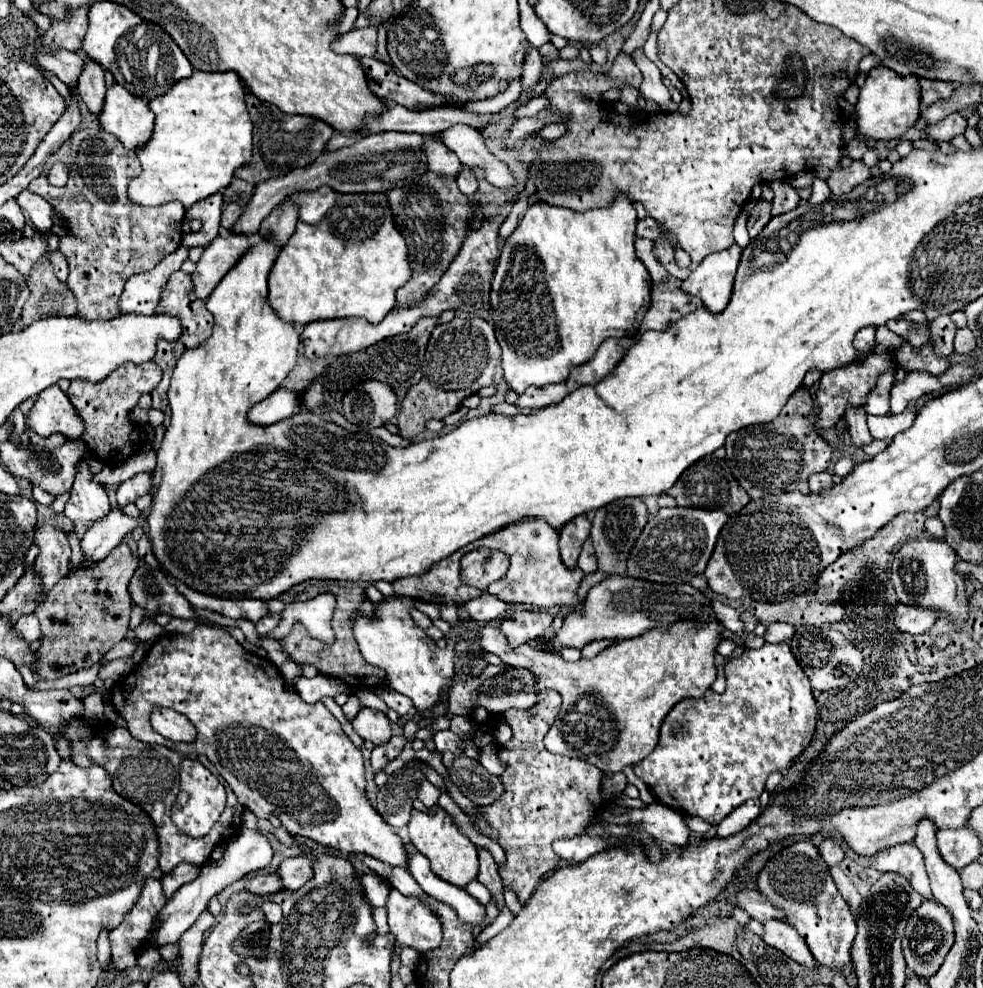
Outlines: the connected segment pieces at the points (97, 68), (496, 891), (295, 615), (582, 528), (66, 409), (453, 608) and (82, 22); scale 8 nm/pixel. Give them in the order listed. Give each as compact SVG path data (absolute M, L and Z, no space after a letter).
M85 57L85 65L83 65L83 71L77 81L77 93L85 101L87 109L95 115L101 111L101 101L105 97L105 89L107 89L107 85L105 85L105 77L103 77L103 67L97 61L91 61L89 57Z
M479 847L479 875L477 875L477 879L483 885L487 885L491 895L497 899L499 909L503 909L505 903L503 903L503 881L499 875L499 865L495 863L493 855L485 847Z
M321 593L309 601L301 603L291 603L285 607L281 621L277 627L269 633L271 639L283 639L285 635L291 633L291 627L295 621L303 623L309 631L311 637L323 641L323 643L333 643L333 627L331 627L331 617L335 609L335 597L331 593Z
M579 515L575 519L571 519L565 527L561 527L561 559L567 567L575 567L581 547L585 543L585 539L589 537L591 531L591 521L585 515Z
M51 385L37 395L35 407L27 417L27 425L41 437L63 433L67 439L81 437L85 429L81 417L77 415L77 409L59 389L59 385Z
M441 605L441 619L447 621L449 625L459 623L459 609L461 605Z
M81 5L73 9L67 19L53 21L49 31L45 31L45 45L49 45L49 49L79 51L87 29L87 11L89 7Z

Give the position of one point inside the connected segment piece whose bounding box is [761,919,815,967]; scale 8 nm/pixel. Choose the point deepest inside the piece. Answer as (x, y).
(777, 933)

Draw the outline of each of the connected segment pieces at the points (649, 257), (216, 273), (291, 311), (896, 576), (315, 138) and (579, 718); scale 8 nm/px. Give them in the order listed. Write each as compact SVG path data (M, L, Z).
M637 239L637 257L641 257L645 261L645 267L653 279L653 285L651 285L651 303L649 303L649 309L645 311L645 317L643 317L643 323L641 323L641 333L645 329L667 329L669 325L673 325L673 321L679 321L683 315L703 307L703 301L699 297L693 297L685 291L681 291L681 279L675 279L673 275L669 275L663 265L659 263L659 259L655 257L653 253L653 241L651 239Z
M229 235L229 237L215 237L213 243L207 245L201 259L197 261L197 271L193 277L193 291L197 299L207 299L213 287L223 279L223 275L235 265L235 261L249 249L247 237Z
M353 193L353 195L343 195L339 197L337 205L327 213L327 217L317 223L317 225L309 225L303 221L297 221L297 229L291 235L291 239L287 241L287 245L283 247L283 251L279 253L271 273L269 273L269 305L273 307L273 311L279 315L279 319L287 321L287 323L311 323L311 321L319 321L319 319L339 319L339 317L363 317L369 323L379 323L393 307L395 307L395 291L405 285L411 277L411 269L409 269L409 257L407 257L407 245L405 239L401 237L401 233L397 233L397 227L393 225L393 215L389 213L389 205L385 201L383 193Z
M909 539L905 541L899 551L895 553L895 559L891 563L891 581L897 593L897 599L901 603L941 609L943 613L949 613L955 621L967 619L967 589L963 575L955 571L957 553L953 553L951 545L945 539Z
M245 91L245 103L251 115L251 121L255 125L253 131L253 161L249 165L243 165L235 171L235 177L247 181L247 183L261 183L273 177L283 177L285 173L305 167L313 163L319 153L325 147L325 141L329 141L333 127L321 119L307 117L307 115L285 115L279 107L273 103L259 101L255 95Z
M717 619L705 621L703 625L697 621L675 621L667 629L651 629L641 637L615 641L593 659L579 659L575 663L565 661L555 651L539 651L533 649L531 645L511 647L505 635L495 627L479 629L479 643L487 653L501 657L505 663L535 673L538 677L536 685L538 691L546 688L561 693L563 697L561 711L555 717L555 725L551 725L543 741L547 751L553 753L553 749L569 749L565 755L579 755L579 757L587 755L585 761L593 763L603 773L617 773L625 765L639 763L651 753L651 749L657 745L657 733L661 721L677 701L687 697L703 697L703 693L713 685L717 677L715 653L717 653L717 645L723 639L721 631L723 631L723 623Z

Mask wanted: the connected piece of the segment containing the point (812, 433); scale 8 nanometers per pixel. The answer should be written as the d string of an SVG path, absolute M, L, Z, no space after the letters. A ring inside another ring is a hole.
M797 389L773 421L749 425L727 437L725 463L751 499L765 499L787 491L799 491L807 495L811 493L807 483L809 475L827 471L833 449L817 435L811 415L815 417L811 395L805 389Z

